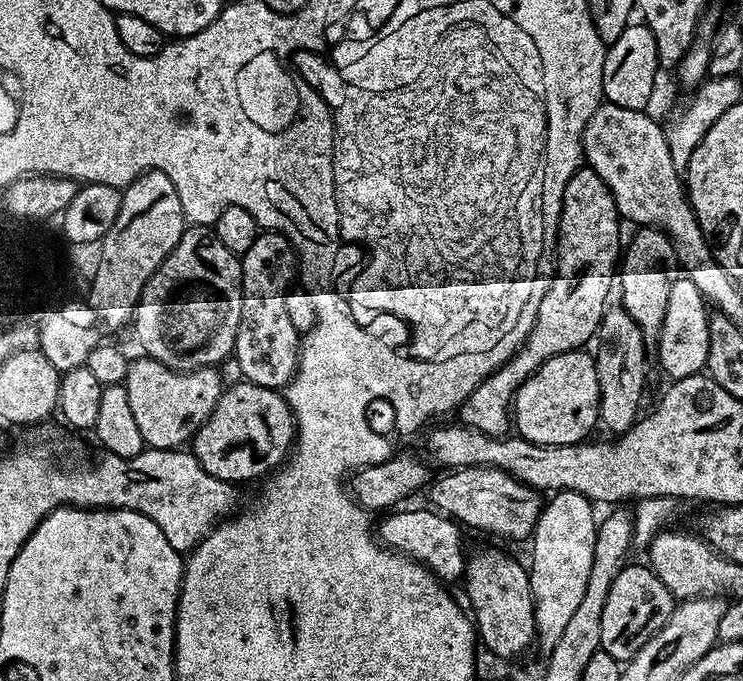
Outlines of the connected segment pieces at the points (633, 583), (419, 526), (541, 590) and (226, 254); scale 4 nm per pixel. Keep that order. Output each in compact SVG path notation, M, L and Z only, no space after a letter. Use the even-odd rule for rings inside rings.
M625 563L618 578L614 578L610 594L606 594L606 606L602 606L600 652L619 662L634 659L638 650L666 626L674 607L672 591L656 577L651 567L632 563Z
M435 510L428 512L396 512L388 516L384 521L379 521L378 536L387 547L409 556L419 564L429 568L441 581L459 581L464 575L466 563L466 551L464 552L464 540L460 537L461 525L455 520L449 520L447 516L441 516Z
M558 492L543 505L535 530L530 537L532 564L528 568L528 581L532 591L535 643L540 644L541 653L554 650L562 630L570 623L574 610L586 594L590 578L590 566L594 562L594 542L598 527L598 516L592 513L593 501L577 492Z
M185 227L178 246L154 270L136 304L139 351L176 372L216 368L233 355L243 297L240 256L226 249L211 227Z

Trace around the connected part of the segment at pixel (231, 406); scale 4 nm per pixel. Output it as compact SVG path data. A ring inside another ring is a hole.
M241 382L221 391L210 418L192 437L190 451L198 458L206 474L239 485L240 480L256 480L264 475L267 477L273 470L279 469L289 459L295 443L296 420L292 417L287 399L277 389Z

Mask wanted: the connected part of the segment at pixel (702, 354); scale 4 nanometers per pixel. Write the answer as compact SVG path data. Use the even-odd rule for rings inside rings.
M678 278L670 289L670 303L666 305L666 318L662 318L662 330L654 345L654 356L660 359L660 368L672 380L681 380L705 371L710 354L708 337L709 305L704 296L686 278Z

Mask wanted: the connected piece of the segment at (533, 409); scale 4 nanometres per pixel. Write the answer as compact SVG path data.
M577 350L558 354L550 358L534 375L516 391L512 406L515 431L523 440L535 444L578 444L589 439L588 431L597 427L600 418L600 391L598 390L598 370L593 353Z

